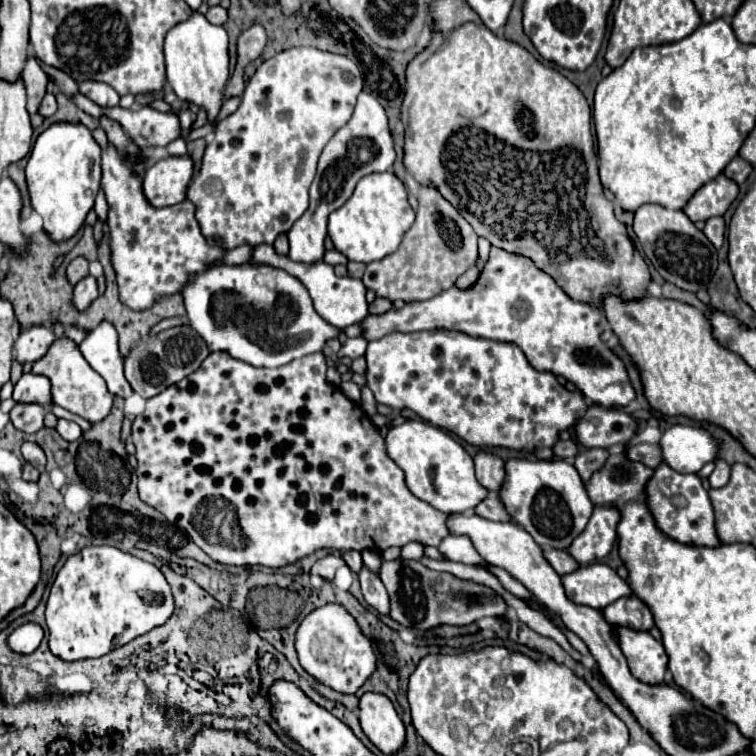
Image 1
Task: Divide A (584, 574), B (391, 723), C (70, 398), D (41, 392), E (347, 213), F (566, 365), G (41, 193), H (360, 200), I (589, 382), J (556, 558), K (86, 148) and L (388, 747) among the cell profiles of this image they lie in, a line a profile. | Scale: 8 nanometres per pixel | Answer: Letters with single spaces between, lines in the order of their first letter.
A
B L
C
D
E H
F I
G K
J

